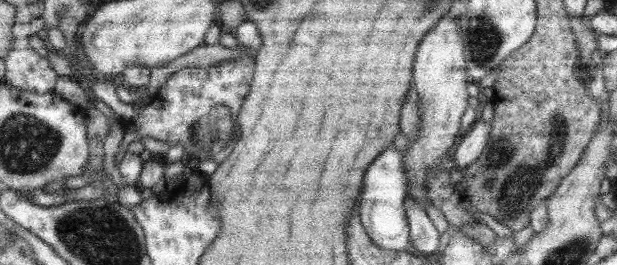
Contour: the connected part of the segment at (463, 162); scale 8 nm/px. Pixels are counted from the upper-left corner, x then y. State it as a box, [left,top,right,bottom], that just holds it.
[452,116,489,171]

